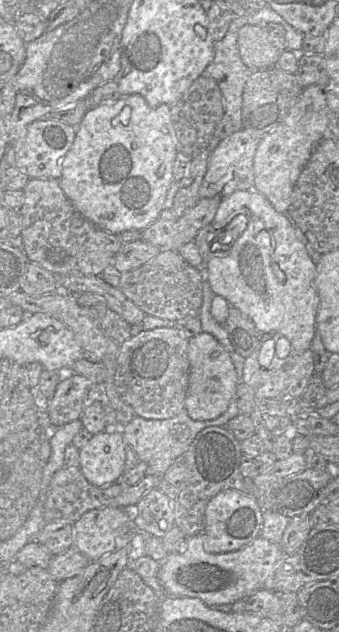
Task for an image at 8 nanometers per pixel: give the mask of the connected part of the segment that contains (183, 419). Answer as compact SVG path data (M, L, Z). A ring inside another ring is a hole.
M233 399L227 410L213 420L193 420L183 409L178 415L169 419L145 419L136 415L128 424L121 427L125 443L129 443L136 452L139 461L147 464L146 474L162 476L172 463L189 448L196 435L210 426L226 426L229 420L239 415L239 408Z

